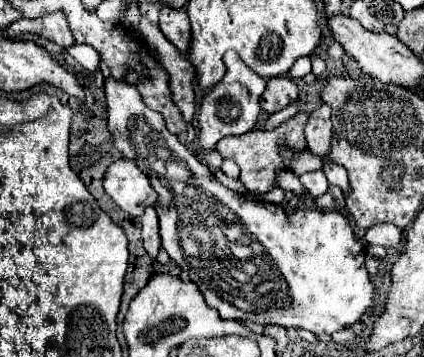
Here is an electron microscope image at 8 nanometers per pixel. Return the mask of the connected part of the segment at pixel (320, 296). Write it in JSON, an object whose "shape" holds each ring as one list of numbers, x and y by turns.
{"shape":[[115,77,105,79,105,87,103,89,105,89,105,95,107,95,107,113,109,113,107,127,109,127,109,133,113,137,115,147,127,159,135,161,139,169,143,169,143,173,151,179,151,185,153,185,153,189,159,195,157,203,155,203,155,209,157,209,157,215,159,215,159,227,161,227,159,235,163,239,163,249,183,269,185,277,189,281,193,281,201,289,207,305,211,305,213,309,217,309,219,317,223,317,223,319,239,319,239,321,255,321,255,323,261,323,261,325,275,323,275,325,281,325,285,329,305,329,305,331,311,331,315,335,323,335,323,333,329,333,331,335,331,333,335,333,339,329,351,327,353,323,357,323,365,315,365,311,373,305,375,285,371,283,369,271,365,267,365,245,355,235,355,231,353,231,353,227,351,227,351,223,349,223,349,219,345,215,341,215,339,211,319,211,319,209,297,209,291,215,287,215,281,205,259,201,259,199,253,199,253,197,243,197,243,195,237,195,237,193,229,191,187,149,187,145,183,145,183,141,177,135,173,135,171,131,167,131,167,127,163,125,163,115,161,113,155,113,155,111,147,109,147,105,143,105,143,99,139,97,139,89,131,87,125,81,115,81]]}

